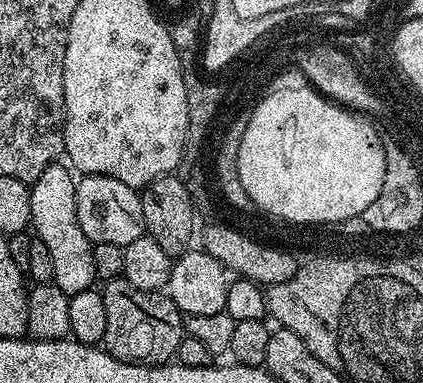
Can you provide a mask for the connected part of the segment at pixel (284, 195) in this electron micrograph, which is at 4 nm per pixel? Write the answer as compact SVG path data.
M291 86L268 96L268 100L262 99L244 142L246 150L241 163L247 188L277 214L298 218L351 216L366 210L378 198L378 190L382 190L386 162L376 127L355 111L321 96L311 86Z

